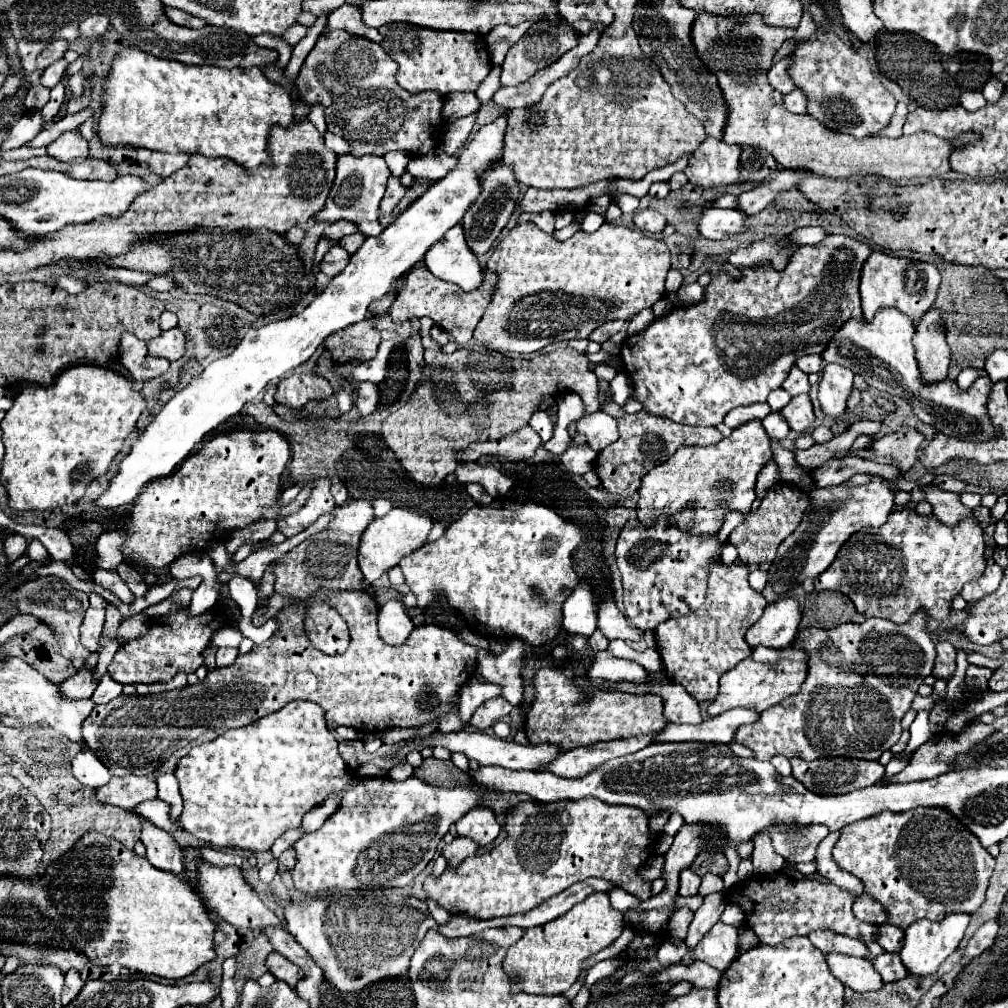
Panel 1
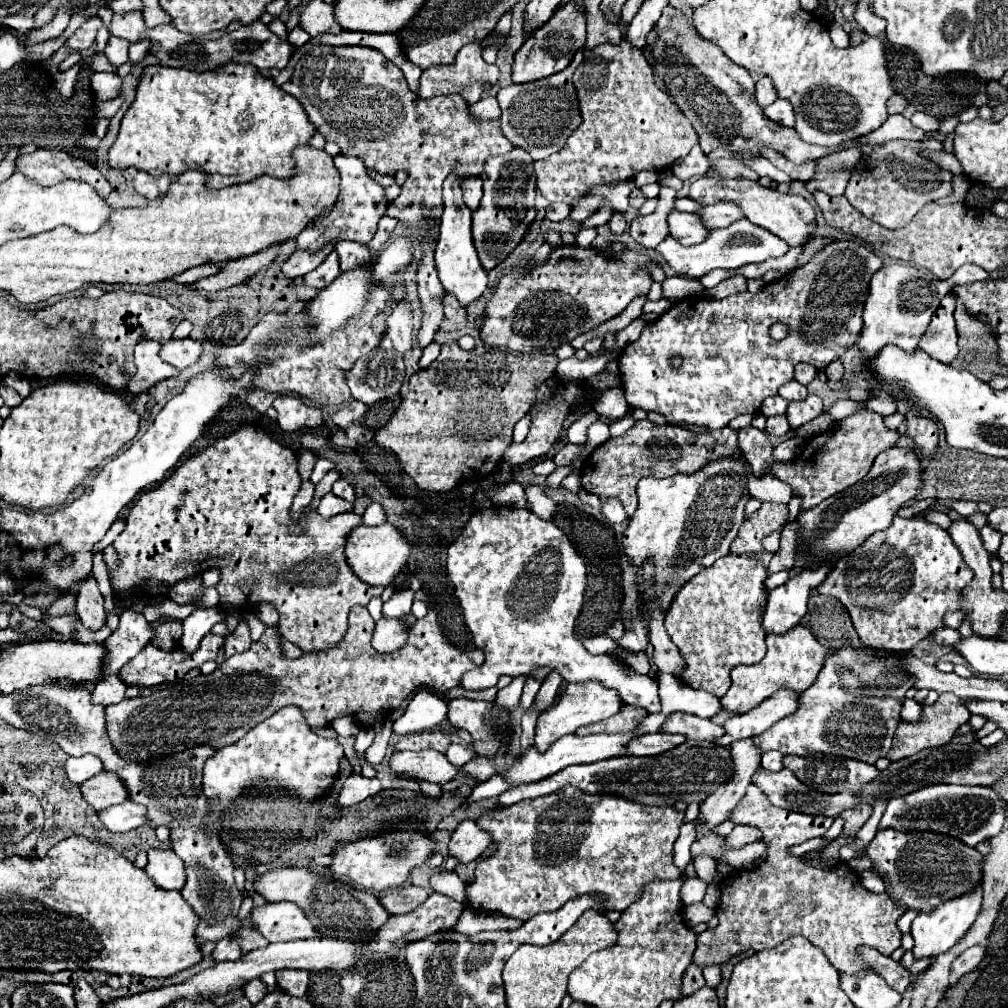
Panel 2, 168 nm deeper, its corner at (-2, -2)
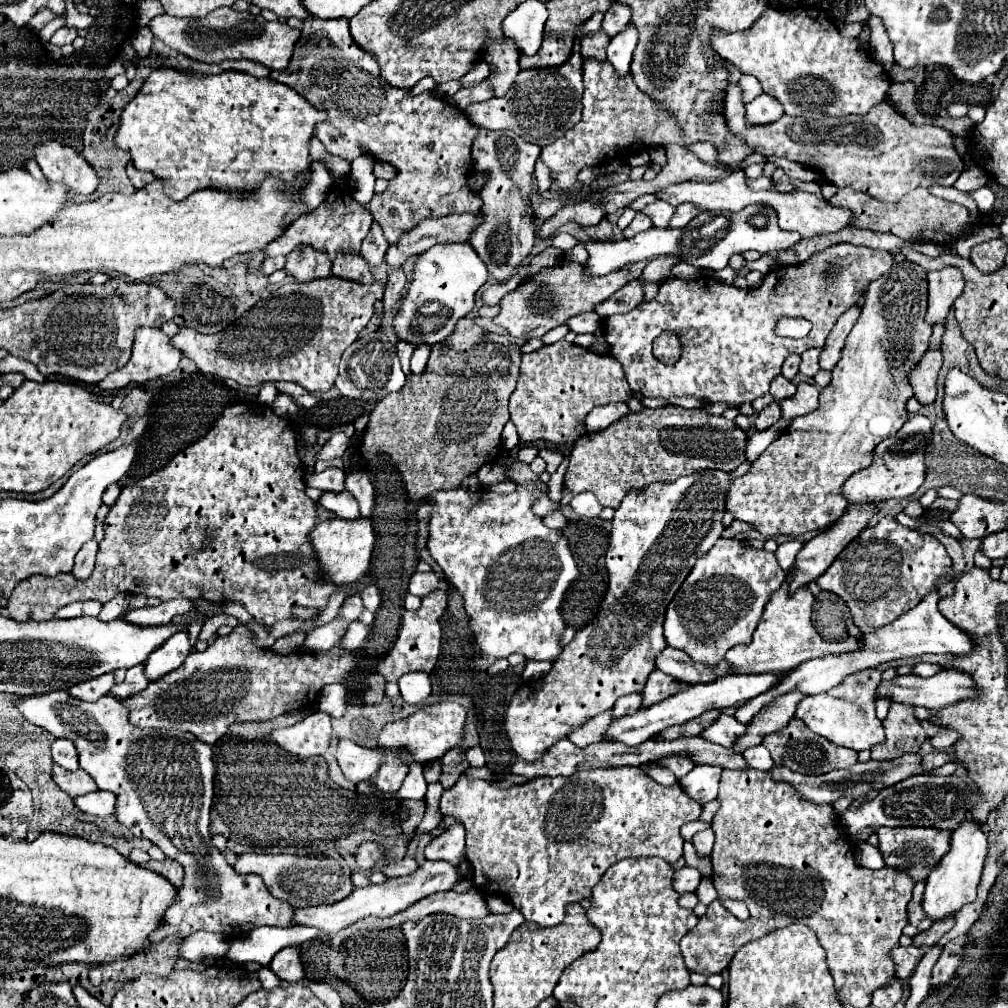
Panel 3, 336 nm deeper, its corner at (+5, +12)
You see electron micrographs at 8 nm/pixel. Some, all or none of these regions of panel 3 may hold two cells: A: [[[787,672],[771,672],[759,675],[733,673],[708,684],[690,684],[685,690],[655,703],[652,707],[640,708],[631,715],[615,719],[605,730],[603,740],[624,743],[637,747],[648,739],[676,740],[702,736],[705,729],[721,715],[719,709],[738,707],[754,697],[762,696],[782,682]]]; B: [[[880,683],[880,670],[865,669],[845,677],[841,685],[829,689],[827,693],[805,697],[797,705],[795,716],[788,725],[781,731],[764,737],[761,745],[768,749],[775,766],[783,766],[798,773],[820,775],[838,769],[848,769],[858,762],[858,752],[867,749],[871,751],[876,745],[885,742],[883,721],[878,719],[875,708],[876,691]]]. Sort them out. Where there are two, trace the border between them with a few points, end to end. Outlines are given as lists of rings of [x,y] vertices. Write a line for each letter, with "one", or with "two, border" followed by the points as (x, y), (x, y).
A: two, border (717, 710), (710, 709), (689, 720), (672, 724), (665, 728), (658, 737)
B: two, border (794, 716), (817, 734), (835, 744), (850, 747), (857, 752)

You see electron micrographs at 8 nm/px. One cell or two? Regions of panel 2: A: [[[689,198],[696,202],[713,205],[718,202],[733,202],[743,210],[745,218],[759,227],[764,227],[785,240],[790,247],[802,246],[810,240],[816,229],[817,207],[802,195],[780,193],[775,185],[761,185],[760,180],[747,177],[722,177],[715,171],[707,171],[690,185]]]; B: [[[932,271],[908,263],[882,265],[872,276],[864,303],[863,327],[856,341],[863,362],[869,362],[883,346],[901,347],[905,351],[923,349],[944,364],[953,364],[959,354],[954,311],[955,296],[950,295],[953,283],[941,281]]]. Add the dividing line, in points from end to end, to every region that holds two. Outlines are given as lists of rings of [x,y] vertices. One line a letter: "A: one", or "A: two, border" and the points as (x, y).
A: one
B: two, border (949, 294), (939, 302), (934, 310), (918, 340), (918, 347)

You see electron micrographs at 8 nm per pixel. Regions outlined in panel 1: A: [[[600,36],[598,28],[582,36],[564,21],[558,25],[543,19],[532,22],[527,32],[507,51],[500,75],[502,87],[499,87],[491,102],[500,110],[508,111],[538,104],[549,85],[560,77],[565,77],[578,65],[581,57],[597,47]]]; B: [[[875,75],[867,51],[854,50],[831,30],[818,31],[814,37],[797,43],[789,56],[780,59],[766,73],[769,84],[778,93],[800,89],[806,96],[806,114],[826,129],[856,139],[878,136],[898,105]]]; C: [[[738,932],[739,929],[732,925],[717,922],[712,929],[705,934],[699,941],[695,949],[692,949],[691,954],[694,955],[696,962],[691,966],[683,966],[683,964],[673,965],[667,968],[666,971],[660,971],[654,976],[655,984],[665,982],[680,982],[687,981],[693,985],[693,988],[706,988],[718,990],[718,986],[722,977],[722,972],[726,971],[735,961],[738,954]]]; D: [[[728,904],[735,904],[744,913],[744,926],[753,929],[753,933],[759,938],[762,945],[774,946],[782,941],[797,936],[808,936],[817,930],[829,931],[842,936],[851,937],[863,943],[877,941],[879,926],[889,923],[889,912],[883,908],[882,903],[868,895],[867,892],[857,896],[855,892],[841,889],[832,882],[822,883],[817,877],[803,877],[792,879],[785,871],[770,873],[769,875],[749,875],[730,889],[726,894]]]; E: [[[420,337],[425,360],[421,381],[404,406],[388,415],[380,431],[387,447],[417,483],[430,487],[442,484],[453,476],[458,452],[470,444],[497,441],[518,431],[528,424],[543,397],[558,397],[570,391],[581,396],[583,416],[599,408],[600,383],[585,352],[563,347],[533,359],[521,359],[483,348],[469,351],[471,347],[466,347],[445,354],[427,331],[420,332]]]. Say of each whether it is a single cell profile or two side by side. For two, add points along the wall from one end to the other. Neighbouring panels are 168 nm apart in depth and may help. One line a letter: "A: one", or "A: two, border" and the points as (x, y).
A: two, border (578, 34), (576, 44), (550, 65), (541, 68), (525, 81), (514, 85), (502, 86)
B: two, border (789, 55), (785, 72), (796, 88)
C: two, border (696, 961), (707, 962), (721, 972)
D: two, border (858, 896), (852, 905), (852, 912), (861, 920), (873, 922), (877, 926)
E: one

